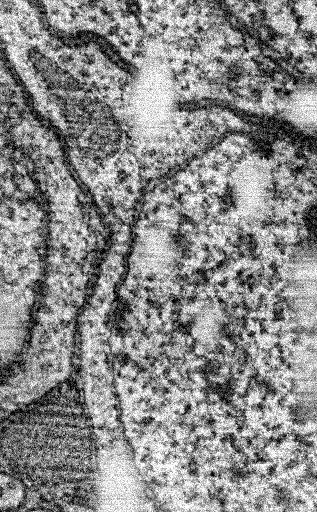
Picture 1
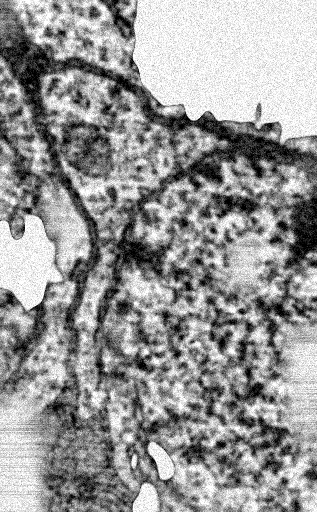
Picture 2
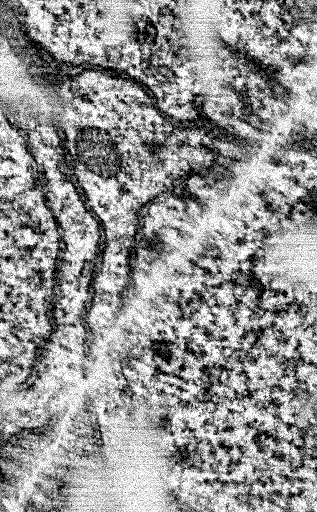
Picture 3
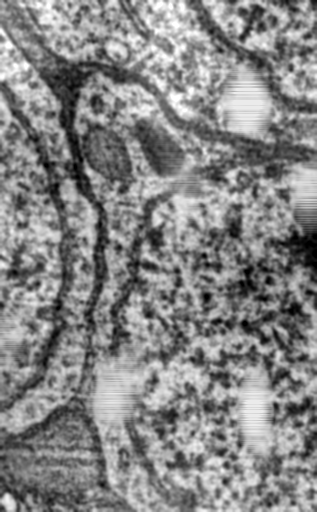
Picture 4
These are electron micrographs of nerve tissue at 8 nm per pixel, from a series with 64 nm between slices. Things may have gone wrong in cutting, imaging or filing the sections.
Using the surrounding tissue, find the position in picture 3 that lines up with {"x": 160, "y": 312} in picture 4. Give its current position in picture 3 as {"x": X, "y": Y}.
{"x": 162, "y": 305}

